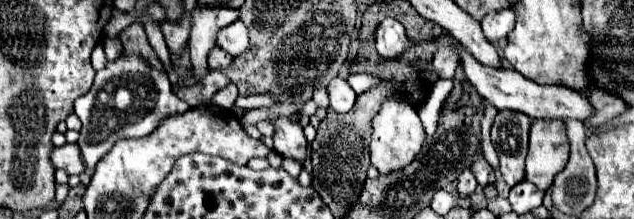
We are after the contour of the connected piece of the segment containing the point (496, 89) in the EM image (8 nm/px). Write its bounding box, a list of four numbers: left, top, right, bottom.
[461,48,593,120]

